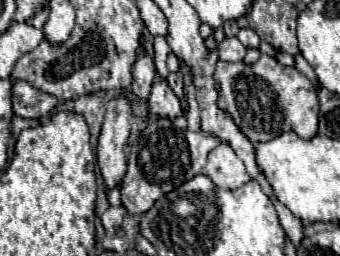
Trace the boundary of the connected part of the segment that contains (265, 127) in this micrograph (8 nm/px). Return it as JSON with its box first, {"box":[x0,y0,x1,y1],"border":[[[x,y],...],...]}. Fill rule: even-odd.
{"box":[215,55,319,141],"border":[[[261,55],[257,63],[217,63],[215,79],[221,83],[219,105],[235,117],[235,123],[243,129],[251,141],[271,141],[281,133],[295,131],[303,139],[317,135],[319,125],[319,99],[311,81],[293,67],[283,67],[277,59]]]}

